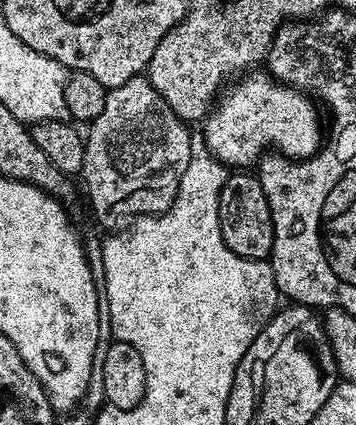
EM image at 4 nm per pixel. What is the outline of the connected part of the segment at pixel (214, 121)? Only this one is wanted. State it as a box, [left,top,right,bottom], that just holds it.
[202,72,322,168]

